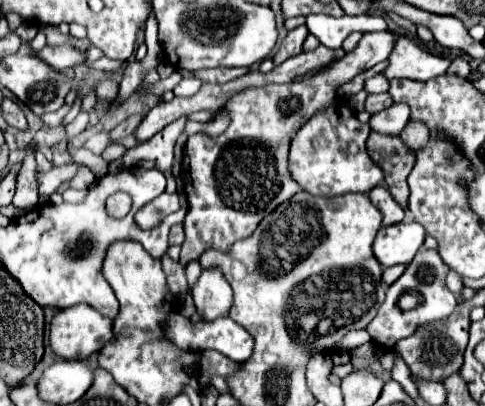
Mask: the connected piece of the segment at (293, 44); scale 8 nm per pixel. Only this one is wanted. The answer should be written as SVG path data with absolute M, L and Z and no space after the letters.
M300 25L300 27L296 27L294 31L290 31L290 33L286 35L286 39L282 41L280 51L274 55L274 65L280 65L280 63L286 61L288 57L302 53L302 45L304 45L306 37L308 37L308 27L306 27L306 25Z

